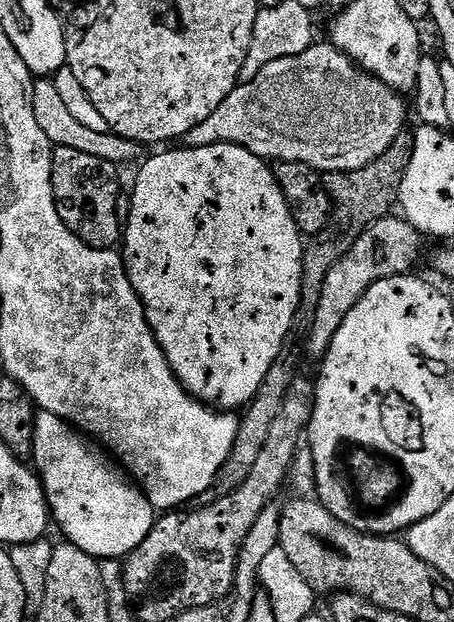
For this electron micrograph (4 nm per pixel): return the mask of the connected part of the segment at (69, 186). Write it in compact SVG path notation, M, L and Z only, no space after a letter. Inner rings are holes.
M71 146L54 147L53 149L53 197L59 210L59 218L63 218L66 226L84 244L89 244L92 248L116 249L123 236L123 223L117 219L115 214L115 202L119 193L117 172L119 172L118 165L107 162L103 158L95 158L92 154L71 150Z

